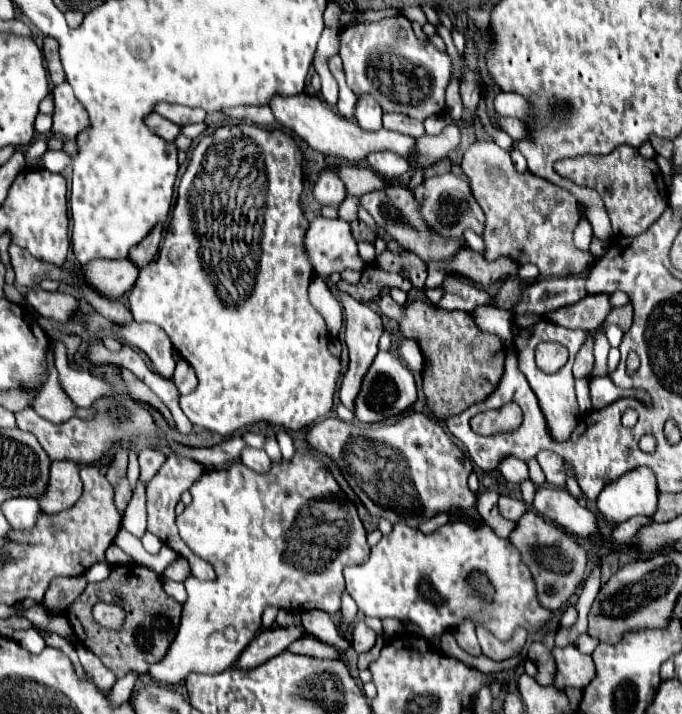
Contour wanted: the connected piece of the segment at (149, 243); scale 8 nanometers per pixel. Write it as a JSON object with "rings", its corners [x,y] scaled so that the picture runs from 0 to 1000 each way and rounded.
{"rings":[[[226,318],[226,324],[217,329],[217,335],[211,335],[211,340],[194,346],[188,363],[194,368],[199,368],[199,374],[214,374],[226,366],[232,346],[235,346],[235,335],[238,335],[238,318]]]}

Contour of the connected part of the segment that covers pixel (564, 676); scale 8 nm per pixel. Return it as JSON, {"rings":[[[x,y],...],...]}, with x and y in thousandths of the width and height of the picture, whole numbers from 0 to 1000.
{"rings":[[[842,903],[812,906],[809,917],[815,926],[812,962],[818,968],[827,968],[830,962],[856,965],[871,951],[874,931],[871,931],[868,917],[850,915]]]}

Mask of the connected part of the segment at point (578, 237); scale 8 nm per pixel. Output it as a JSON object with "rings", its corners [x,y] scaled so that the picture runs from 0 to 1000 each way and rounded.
{"rings":[[[850,310],[845,315],[845,324],[842,324],[842,343],[848,349],[856,349],[862,352],[862,343],[865,343],[865,329],[868,329],[868,318],[862,310]]]}

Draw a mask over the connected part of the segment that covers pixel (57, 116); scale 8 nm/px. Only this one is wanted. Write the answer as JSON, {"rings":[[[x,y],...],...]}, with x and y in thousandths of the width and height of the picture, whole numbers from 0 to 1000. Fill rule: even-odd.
{"rings":[[[94,113],[79,122],[79,186],[88,186],[94,192],[109,195],[126,175],[129,175],[129,158],[123,147],[111,139],[106,122]]]}

